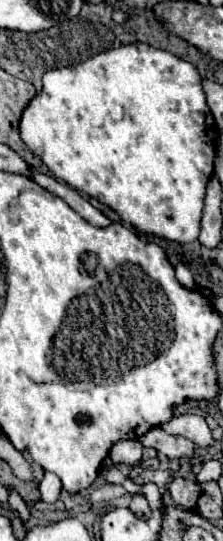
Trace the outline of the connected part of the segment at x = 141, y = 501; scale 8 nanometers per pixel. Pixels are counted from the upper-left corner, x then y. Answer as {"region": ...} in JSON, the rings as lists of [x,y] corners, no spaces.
{"region":[[[136,494],[136,496],[132,498],[130,510],[132,510],[134,516],[138,516],[140,520],[146,520],[146,516],[150,516],[150,504],[148,504],[148,500],[146,500],[144,496],[140,496],[140,494]]]}

